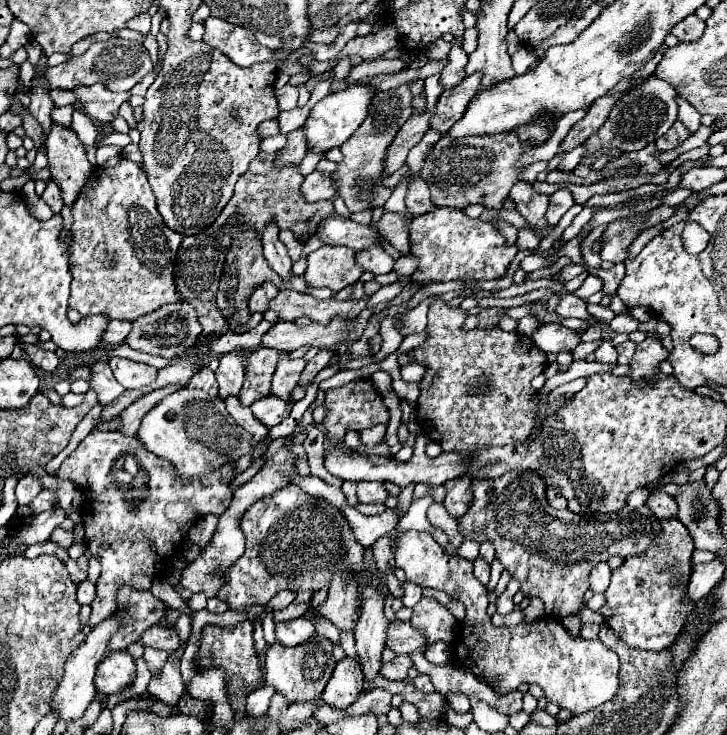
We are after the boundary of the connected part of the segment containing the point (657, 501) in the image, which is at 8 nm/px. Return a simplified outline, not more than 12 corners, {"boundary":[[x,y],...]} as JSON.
{"boundary":[[665,492],[649,494],[655,516],[677,518],[677,502]]}

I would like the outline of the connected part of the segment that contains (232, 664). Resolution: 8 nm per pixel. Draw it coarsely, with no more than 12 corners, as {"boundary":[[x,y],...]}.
{"boundary":[[253,622],[205,626],[197,666],[239,674],[247,692],[261,682]]}

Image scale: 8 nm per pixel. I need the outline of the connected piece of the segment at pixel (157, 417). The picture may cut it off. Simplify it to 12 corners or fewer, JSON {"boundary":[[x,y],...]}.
{"boundary":[[183,388],[137,438],[183,478],[237,462],[251,434],[219,396]]}

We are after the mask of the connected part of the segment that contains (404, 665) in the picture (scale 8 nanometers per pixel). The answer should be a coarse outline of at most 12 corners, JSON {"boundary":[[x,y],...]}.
{"boundary":[[409,654],[381,666],[381,674],[389,680],[407,678],[413,668]]}

